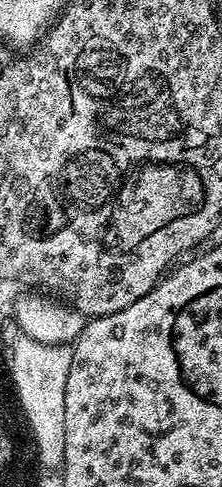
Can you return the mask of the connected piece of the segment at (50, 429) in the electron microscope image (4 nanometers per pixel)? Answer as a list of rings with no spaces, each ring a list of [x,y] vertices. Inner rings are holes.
[[[30,342],[17,343],[16,371],[17,386],[20,388],[21,399],[29,412],[29,420],[40,440],[41,454],[45,463],[53,468],[60,468],[63,463],[65,434],[63,433],[63,413],[65,412],[65,390],[67,389],[67,373],[71,369],[73,352],[68,346],[53,343],[48,348],[37,347]]]

